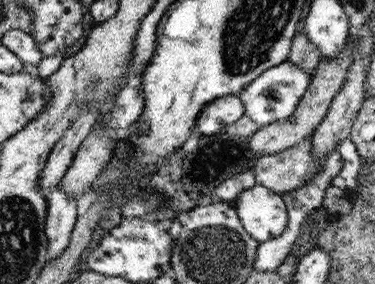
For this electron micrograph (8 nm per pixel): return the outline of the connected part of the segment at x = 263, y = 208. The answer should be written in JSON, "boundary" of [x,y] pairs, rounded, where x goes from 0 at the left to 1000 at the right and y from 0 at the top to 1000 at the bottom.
{"boundary":[[[683,648],[621,708],[645,792],[693,856],[739,838],[765,796],[760,708],[720,658]]]}

